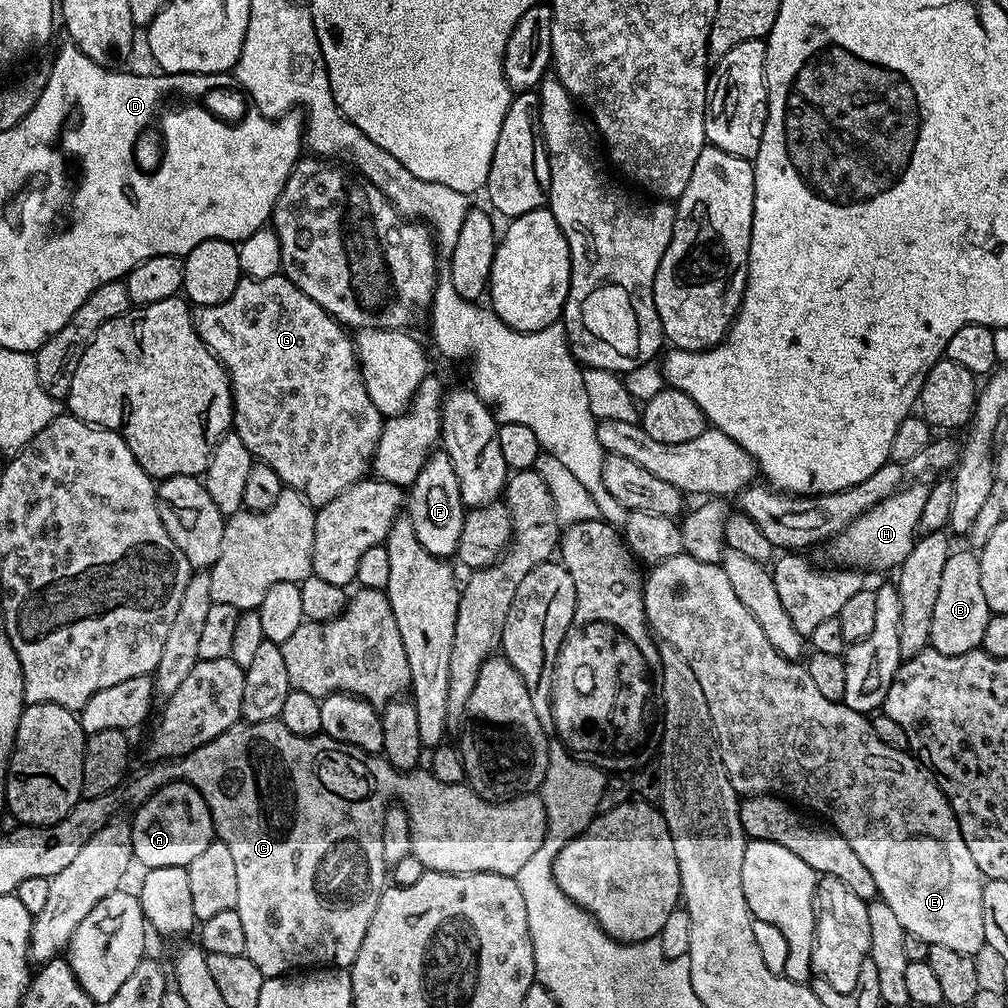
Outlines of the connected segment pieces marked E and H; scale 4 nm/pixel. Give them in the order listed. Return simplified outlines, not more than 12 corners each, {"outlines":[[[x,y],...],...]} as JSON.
{"outlines":[[[720,564],[642,584],[745,797],[830,822],[928,944],[985,951],[935,776],[770,646]],[[929,485],[878,502],[827,545],[833,565],[892,568],[920,532]]]}

